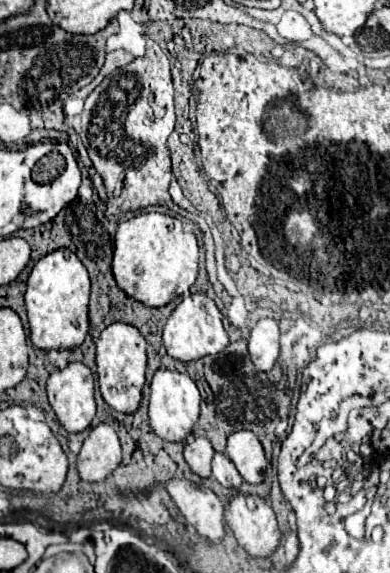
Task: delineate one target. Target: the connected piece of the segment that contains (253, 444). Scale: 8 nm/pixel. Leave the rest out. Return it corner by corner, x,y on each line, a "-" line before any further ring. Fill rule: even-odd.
237,431
229,435
227,439
227,455
233,459
237,471
247,483
261,483
263,481
263,471
267,467
265,451
261,441
257,439
255,433
251,431

